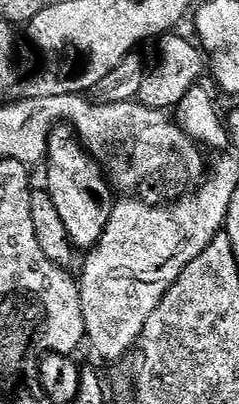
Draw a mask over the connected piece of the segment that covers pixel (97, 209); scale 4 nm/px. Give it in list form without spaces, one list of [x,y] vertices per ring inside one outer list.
[[[64,124],[55,127],[49,136],[47,145],[47,189],[45,194],[52,198],[65,231],[76,251],[94,251],[95,245],[101,240],[105,232],[105,224],[109,224],[112,203],[107,202],[107,186],[103,183],[104,171],[98,162],[87,153],[82,142],[79,141],[74,129]]]

